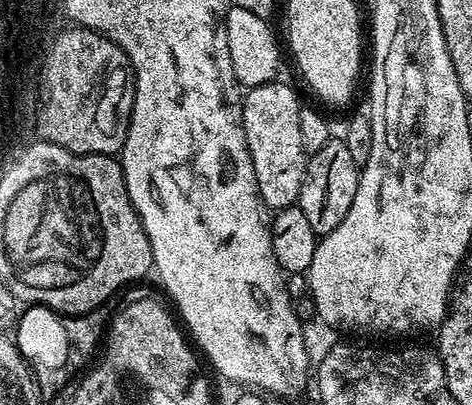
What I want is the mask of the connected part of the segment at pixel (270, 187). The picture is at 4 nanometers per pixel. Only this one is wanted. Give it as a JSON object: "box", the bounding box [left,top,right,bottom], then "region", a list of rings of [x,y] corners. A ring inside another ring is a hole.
{"box":[243,79,307,211],"region":[[[274,79],[254,85],[244,94],[243,131],[247,135],[247,147],[251,151],[251,163],[255,163],[255,183],[259,187],[259,195],[270,211],[285,209],[289,205],[296,205],[301,184],[305,178],[307,154],[303,147],[303,134],[299,131],[299,117],[303,102],[297,98],[297,93],[282,79]]]}

